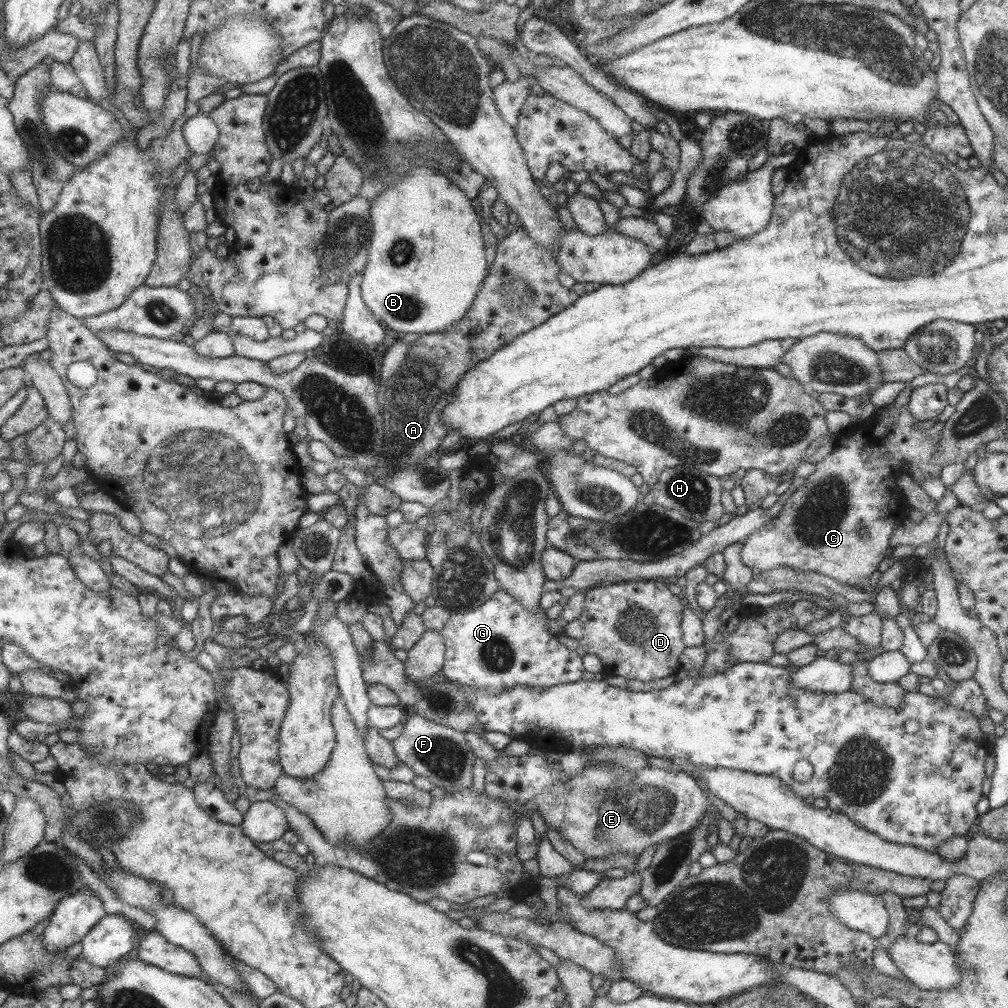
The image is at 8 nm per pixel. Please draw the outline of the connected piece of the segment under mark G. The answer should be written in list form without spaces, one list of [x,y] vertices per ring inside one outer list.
[[[502,589],[465,614],[451,614],[439,631],[446,640],[443,676],[447,681],[484,690],[488,695],[515,687],[544,689],[581,680],[583,656],[559,642],[547,630],[547,620],[543,609],[529,610]]]

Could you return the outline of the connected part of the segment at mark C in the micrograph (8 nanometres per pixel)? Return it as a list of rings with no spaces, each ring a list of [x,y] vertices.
[[[893,404],[876,411],[868,420],[858,425],[851,424],[836,434],[832,451],[814,463],[815,470],[805,477],[806,481],[798,490],[788,496],[780,513],[740,543],[741,562],[752,572],[765,572],[779,566],[811,570],[829,576],[842,585],[858,584],[868,578],[877,564],[889,556],[892,550],[891,534],[907,522],[913,510],[897,488],[899,475],[907,475],[917,482],[939,477],[939,468],[930,460],[941,434],[937,434],[937,428],[917,431],[917,423],[918,420],[907,411],[905,404]]]

